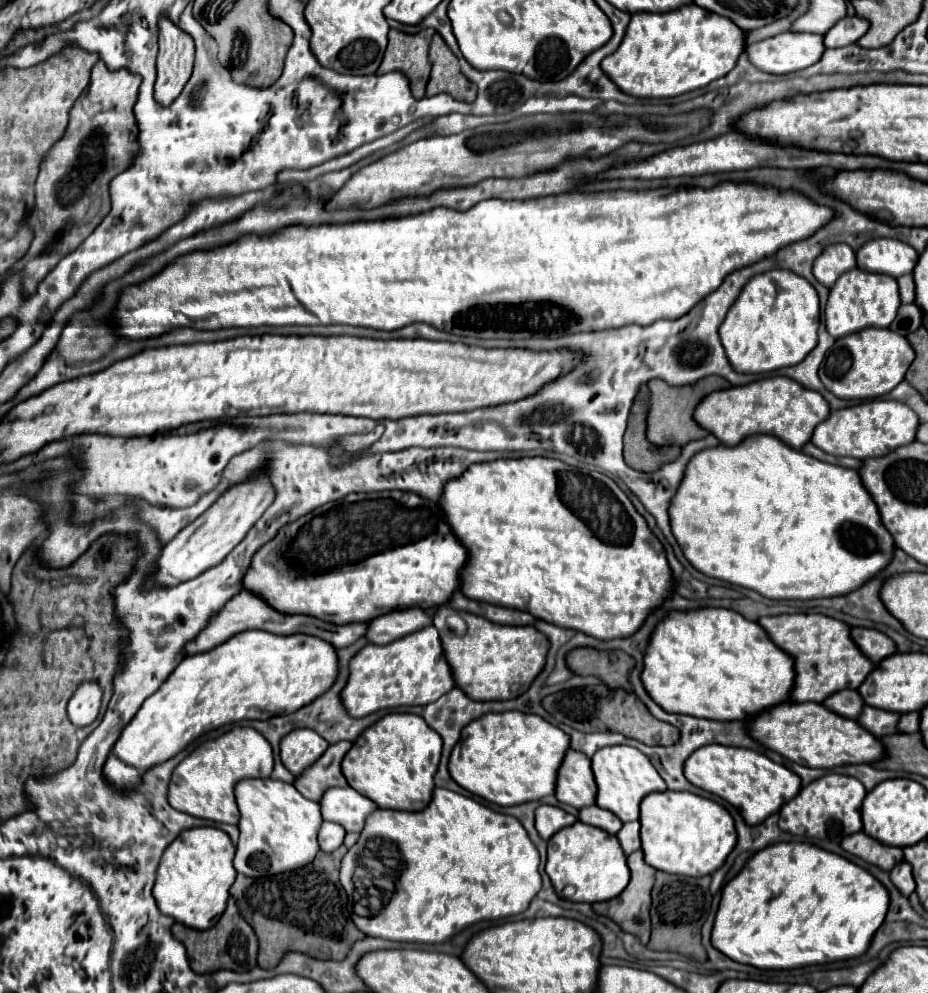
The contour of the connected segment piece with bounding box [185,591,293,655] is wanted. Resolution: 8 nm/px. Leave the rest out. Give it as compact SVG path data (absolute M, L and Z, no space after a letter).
M241 591L239 595L235 595L207 625L207 629L203 629L203 633L199 633L199 637L195 641L189 641L185 647L185 655L195 655L195 653L203 653L203 651L211 651L213 647L225 643L227 639L231 639L233 635L247 631L247 629L263 629L269 631L269 627L293 627L291 617L283 617L283 613L279 613L277 609L273 609L271 605L267 605L265 599L261 599L259 595L255 595L253 591Z

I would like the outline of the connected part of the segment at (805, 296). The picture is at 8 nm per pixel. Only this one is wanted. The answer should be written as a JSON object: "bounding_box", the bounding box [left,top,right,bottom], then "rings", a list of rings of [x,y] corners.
{"bounding_box":[719,269,819,373],"rings":[[[771,269],[749,279],[731,305],[719,335],[727,359],[739,373],[769,373],[797,365],[817,345],[819,297],[809,281],[793,271]]]}

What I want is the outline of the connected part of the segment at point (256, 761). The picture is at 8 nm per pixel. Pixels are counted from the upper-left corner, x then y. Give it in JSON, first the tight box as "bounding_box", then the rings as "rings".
{"bounding_box":[169,727,273,825],"rings":[[[233,727],[221,737],[201,743],[175,767],[169,783],[169,803],[193,817],[237,825],[240,818],[234,795],[237,781],[249,777],[265,779],[271,771],[273,751],[271,745],[267,745],[267,739],[253,727]]]}

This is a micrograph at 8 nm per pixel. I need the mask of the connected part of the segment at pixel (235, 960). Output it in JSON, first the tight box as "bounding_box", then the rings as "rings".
{"bounding_box":[173,897,259,973],"rings":[[[233,897],[227,901],[227,909],[223,911],[219,921],[211,929],[197,931],[197,929],[185,927],[181,923],[175,923],[173,925],[173,937],[177,937],[177,941],[181,941],[185,945],[191,969],[195,973],[211,973],[217,969],[251,971],[257,965],[257,951],[259,951],[257,937],[255,937],[251,925],[239,915]]]}

